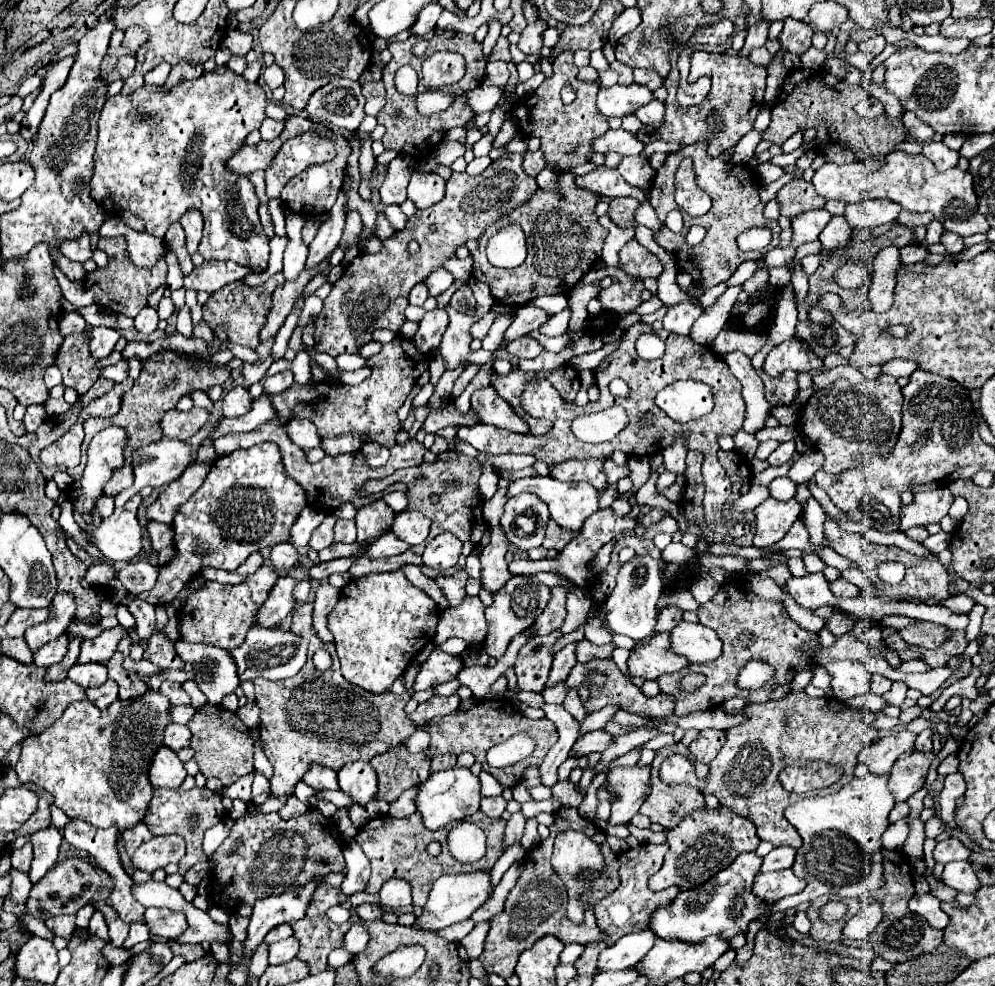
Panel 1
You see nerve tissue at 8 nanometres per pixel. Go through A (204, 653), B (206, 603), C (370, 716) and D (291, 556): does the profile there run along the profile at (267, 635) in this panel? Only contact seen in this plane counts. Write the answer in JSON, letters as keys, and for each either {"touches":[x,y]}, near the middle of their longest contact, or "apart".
{"A":{"touches":[235,665]},"B":{"touches":[244,639]},"C":{"touches":[303,664]},"D":"apart"}

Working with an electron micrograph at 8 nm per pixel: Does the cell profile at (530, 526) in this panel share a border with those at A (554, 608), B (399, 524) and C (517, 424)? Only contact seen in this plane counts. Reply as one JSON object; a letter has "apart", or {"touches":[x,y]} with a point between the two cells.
{"A":"apart","B":"apart","C":"apart"}

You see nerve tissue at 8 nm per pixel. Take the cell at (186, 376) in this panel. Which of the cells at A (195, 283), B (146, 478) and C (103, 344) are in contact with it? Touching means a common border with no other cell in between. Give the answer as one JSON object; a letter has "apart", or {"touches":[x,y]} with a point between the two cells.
{"A":"apart","B":{"touches":[132,465]},"C":"apart"}

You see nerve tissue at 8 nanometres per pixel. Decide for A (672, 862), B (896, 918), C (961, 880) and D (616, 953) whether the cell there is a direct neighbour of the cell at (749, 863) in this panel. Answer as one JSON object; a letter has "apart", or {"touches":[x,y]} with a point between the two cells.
{"A":{"touches":[717,872]},"B":"apart","C":"apart","D":{"touches":[653,931]}}

